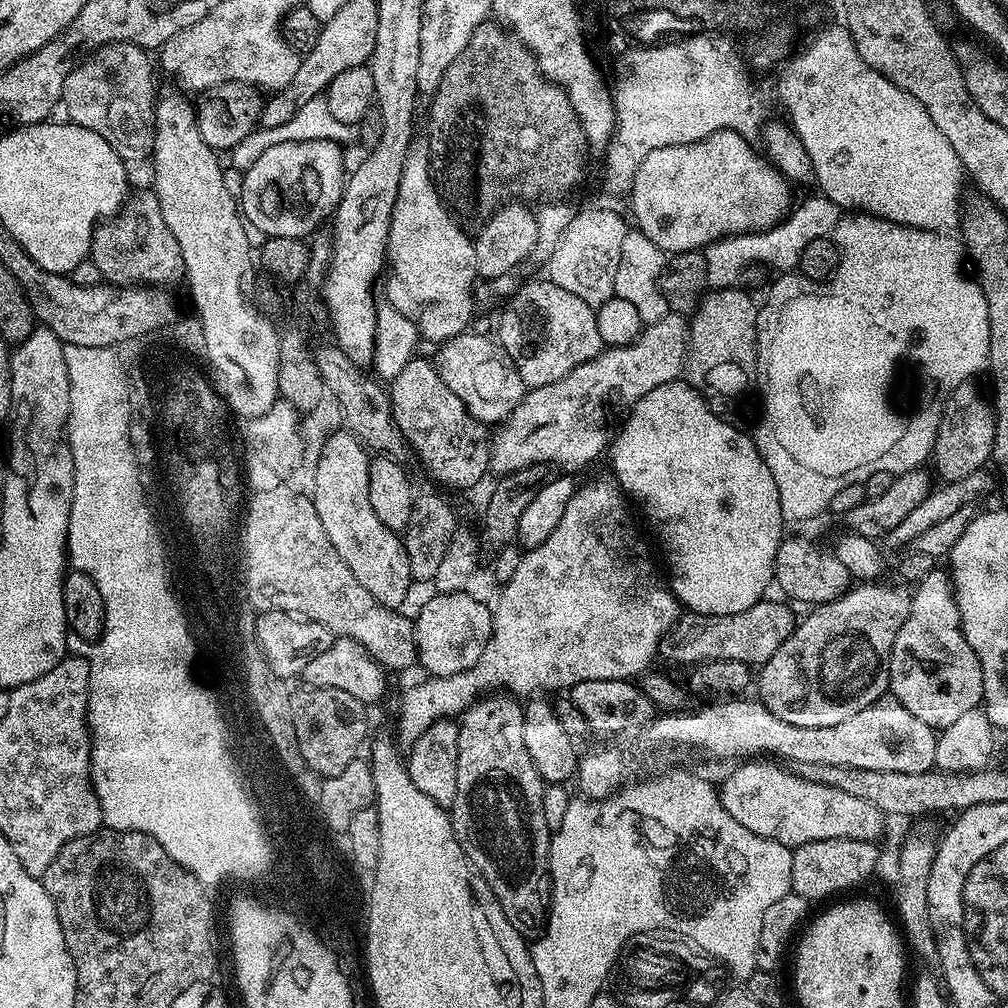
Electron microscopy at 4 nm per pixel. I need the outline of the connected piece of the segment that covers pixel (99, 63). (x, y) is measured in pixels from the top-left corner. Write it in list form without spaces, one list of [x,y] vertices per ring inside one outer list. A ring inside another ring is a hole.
[[[118,42],[117,44],[103,44],[100,48],[93,48],[83,57],[84,60],[81,64],[77,63],[71,74],[66,78],[64,83],[64,94],[62,97],[62,108],[68,111],[67,119],[71,123],[82,126],[86,130],[94,130],[98,134],[102,134],[102,138],[106,138],[106,142],[110,142],[110,146],[114,146],[114,150],[119,154],[121,158],[126,162],[132,162],[132,160],[144,160],[147,161],[152,155],[154,150],[154,134],[156,133],[156,101],[158,99],[158,91],[156,92],[156,80],[152,77],[152,68],[154,72],[154,60],[152,60],[147,51],[132,44],[131,42]]]

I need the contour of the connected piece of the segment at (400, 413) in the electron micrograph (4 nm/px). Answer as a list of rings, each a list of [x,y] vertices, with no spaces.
[[[413,358],[402,366],[402,374],[398,374],[390,382],[390,399],[392,401],[392,417],[398,422],[404,439],[413,453],[420,455],[424,468],[440,484],[449,484],[452,488],[472,488],[484,475],[489,475],[492,463],[492,441],[486,425],[474,418],[466,410],[462,398],[442,382],[436,372],[436,365],[431,359]]]

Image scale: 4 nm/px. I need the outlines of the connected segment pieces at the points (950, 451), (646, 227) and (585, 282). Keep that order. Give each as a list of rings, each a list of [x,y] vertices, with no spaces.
[[[976,382],[959,384],[944,403],[944,413],[938,425],[936,441],[930,453],[931,463],[936,463],[934,472],[941,481],[949,482],[958,478],[966,478],[966,474],[974,474],[985,467],[984,463],[992,460],[992,447],[994,446],[994,426],[996,425],[996,414],[992,411],[989,397],[980,393],[980,388]]]
[[[723,128],[693,144],[671,144],[650,152],[638,166],[628,194],[637,229],[666,254],[675,254],[703,250],[724,236],[779,224],[790,211],[793,189],[775,166],[748,145],[746,137],[733,128]]]
[[[580,208],[546,259],[547,279],[562,286],[562,290],[570,290],[570,294],[582,298],[582,302],[589,304],[593,310],[599,308],[602,302],[613,296],[614,270],[618,270],[622,238],[626,238],[628,231],[629,225],[624,225],[623,218],[608,208]]]

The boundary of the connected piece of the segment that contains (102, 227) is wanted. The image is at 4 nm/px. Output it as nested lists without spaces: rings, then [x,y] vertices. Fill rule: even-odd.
[[[155,191],[131,197],[115,216],[103,221],[92,233],[90,258],[107,283],[121,286],[169,286],[185,279],[178,238],[170,234]]]

